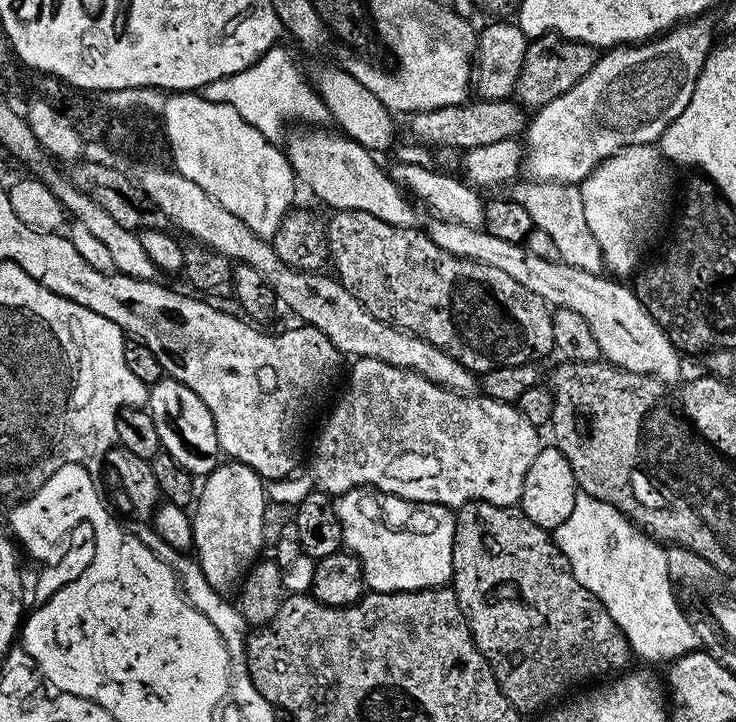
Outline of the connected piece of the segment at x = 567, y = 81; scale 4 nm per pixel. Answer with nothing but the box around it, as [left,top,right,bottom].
[515,33,597,110]

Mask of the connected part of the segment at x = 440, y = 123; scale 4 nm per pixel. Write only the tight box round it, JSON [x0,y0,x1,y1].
[408,99,525,150]

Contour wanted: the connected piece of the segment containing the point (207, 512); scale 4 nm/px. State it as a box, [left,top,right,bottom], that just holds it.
[191,462,265,594]

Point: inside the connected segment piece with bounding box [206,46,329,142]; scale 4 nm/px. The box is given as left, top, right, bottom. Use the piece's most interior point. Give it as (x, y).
(273, 89)

